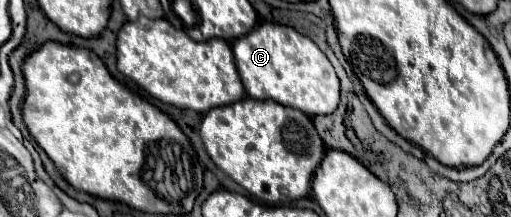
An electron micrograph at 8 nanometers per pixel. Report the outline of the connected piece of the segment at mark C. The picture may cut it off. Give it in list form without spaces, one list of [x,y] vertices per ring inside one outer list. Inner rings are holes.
[[[266,21],[258,23],[248,35],[232,43],[232,51],[240,79],[250,97],[274,99],[282,105],[300,109],[310,117],[336,111],[340,101],[340,81],[336,71],[318,45],[296,29]]]

